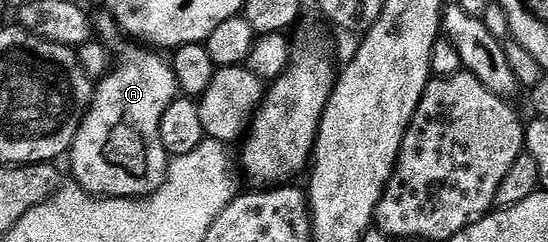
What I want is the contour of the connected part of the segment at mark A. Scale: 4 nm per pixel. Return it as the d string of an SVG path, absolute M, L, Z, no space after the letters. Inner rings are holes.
M142 50L146 52L130 52L126 57L121 57L120 63L103 80L97 81L94 89L94 100L90 103L90 108L86 111L86 116L82 120L80 130L74 139L74 145L70 147L68 153L68 161L70 160L70 168L74 171L73 183L77 187L89 192L92 196L100 196L103 198L141 198L151 196L156 190L160 190L162 183L166 181L166 170L168 167L168 157L164 146L160 142L160 118L164 110L179 95L178 83L176 82L176 74L170 69L169 63L165 59L161 60L159 53L154 50Z

